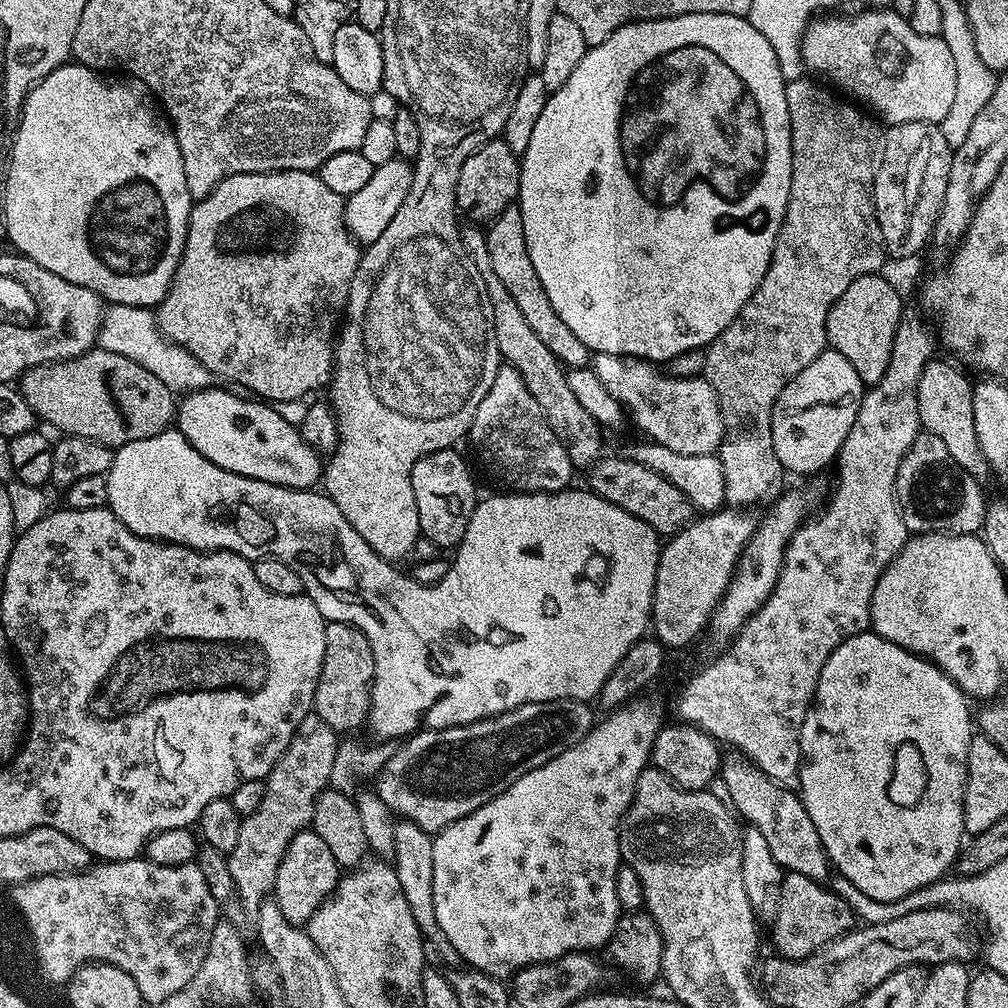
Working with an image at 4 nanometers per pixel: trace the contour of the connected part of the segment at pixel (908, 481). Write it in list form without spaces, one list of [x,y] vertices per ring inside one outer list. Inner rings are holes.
[[[921,430],[914,438],[902,466],[898,466],[896,501],[900,516],[909,533],[937,532],[938,534],[966,534],[975,536],[984,527],[986,499],[980,489],[981,481],[971,476],[946,450],[935,434]]]

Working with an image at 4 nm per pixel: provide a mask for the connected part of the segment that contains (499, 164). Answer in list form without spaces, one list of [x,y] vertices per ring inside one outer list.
[[[502,138],[486,142],[474,154],[462,162],[462,170],[458,170],[458,186],[456,187],[456,206],[461,213],[469,216],[471,223],[484,226],[496,219],[508,204],[517,203],[520,194],[520,161],[517,153],[506,146]]]

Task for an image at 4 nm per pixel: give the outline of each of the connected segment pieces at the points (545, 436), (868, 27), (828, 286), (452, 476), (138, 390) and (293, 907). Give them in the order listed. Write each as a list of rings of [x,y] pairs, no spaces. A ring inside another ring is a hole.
[[[501,363],[498,374],[494,374],[494,386],[486,390],[486,398],[478,402],[478,410],[474,414],[474,422],[470,433],[470,441],[480,451],[480,460],[493,472],[500,476],[505,489],[512,492],[563,492],[574,475],[574,469],[564,443],[550,430],[542,410],[538,410],[538,402],[534,402],[530,390],[526,390],[526,382],[522,382],[522,374],[510,365]]]
[[[887,7],[856,10],[853,16],[836,15],[840,14],[809,23],[800,43],[805,69],[817,72],[812,73],[817,77],[825,76],[820,78],[829,85],[837,84],[832,86],[859,102],[885,125],[906,122],[939,125],[954,103],[954,85],[958,79],[944,37],[923,36],[910,30],[907,19]]]
[[[801,78],[787,81],[784,85],[786,110],[790,110],[792,181],[770,266],[762,282],[758,282],[758,290],[754,290],[746,306],[738,310],[734,322],[730,322],[730,326],[726,326],[726,330],[722,330],[704,352],[702,375],[710,382],[722,414],[724,437],[718,455],[726,482],[724,499],[732,506],[768,506],[785,491],[786,473],[782,462],[778,462],[778,454],[774,454],[774,402],[778,402],[778,394],[782,394],[788,383],[828,348],[826,318],[834,302],[846,294],[846,286],[860,276],[879,273],[886,261],[882,230],[878,226],[876,208],[872,205],[872,183],[882,151],[881,125],[855,103],[812,80]]]
[[[455,447],[426,454],[414,462],[412,485],[414,502],[418,505],[418,526],[421,536],[430,538],[442,550],[455,549],[466,534],[466,526],[478,503],[476,484],[468,464],[456,453]]]
[[[99,346],[72,360],[34,366],[19,377],[18,391],[24,395],[37,417],[43,423],[45,420],[46,423],[53,424],[57,433],[97,440],[113,450],[142,438],[154,438],[154,434],[159,432],[169,431],[173,427],[178,407],[177,397],[166,386],[166,382],[162,382],[162,378],[150,374],[146,366],[138,366],[138,362],[130,362],[130,358]]]
[[[305,830],[294,834],[290,846],[286,846],[286,854],[282,858],[282,866],[278,866],[278,878],[274,882],[272,892],[278,910],[286,917],[286,922],[307,925],[308,919],[322,906],[322,902],[336,889],[342,875],[340,863],[330,854],[330,849],[318,834]]]

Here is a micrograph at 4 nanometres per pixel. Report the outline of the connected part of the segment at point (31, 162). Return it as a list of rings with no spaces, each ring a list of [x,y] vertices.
[[[69,62],[63,64],[61,68],[54,69],[50,74],[46,74],[46,78],[42,78],[28,92],[28,96],[24,99],[24,109],[20,111],[20,123],[17,124],[15,133],[10,141],[10,159],[7,161],[7,163],[9,162],[8,177],[4,180],[4,228],[8,231],[9,242],[12,243],[9,245],[11,245],[15,251],[19,252],[20,255],[28,256],[34,262],[38,262],[38,266],[50,270],[50,274],[58,274],[58,278],[66,278],[66,282],[74,282],[74,286],[86,286],[86,290],[94,290],[100,295],[101,300],[107,302],[109,305],[125,304],[126,306],[155,309],[156,305],[162,302],[162,298],[168,292],[168,287],[174,278],[178,262],[184,253],[188,223],[190,222],[190,214],[192,213],[194,201],[190,190],[186,186],[186,170],[182,167],[182,150],[178,150],[178,142],[176,141],[176,133],[173,125],[162,115],[157,101],[150,95],[146,85],[144,85],[141,80],[134,80],[131,78],[111,80],[108,76],[111,75],[101,74],[97,69],[88,68],[84,64]]]

